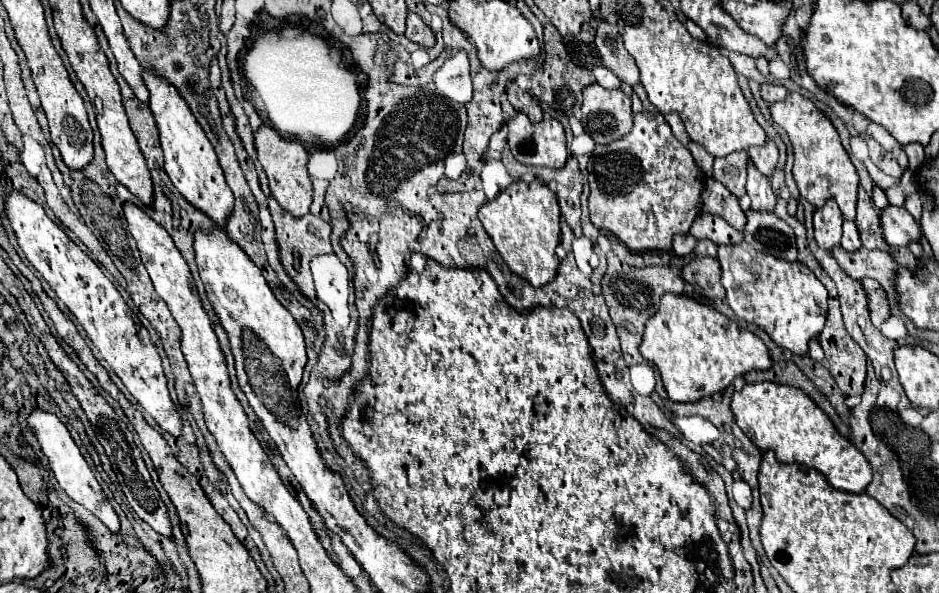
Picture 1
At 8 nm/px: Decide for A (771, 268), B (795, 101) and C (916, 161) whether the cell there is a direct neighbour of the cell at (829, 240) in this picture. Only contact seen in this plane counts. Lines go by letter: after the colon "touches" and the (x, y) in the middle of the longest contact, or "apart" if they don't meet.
A: apart
B: touches (837, 205)
C: apart

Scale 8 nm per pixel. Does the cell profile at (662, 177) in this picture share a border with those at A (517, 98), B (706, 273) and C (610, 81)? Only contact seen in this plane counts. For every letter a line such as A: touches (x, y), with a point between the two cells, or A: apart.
A: apart
B: apart
C: apart

